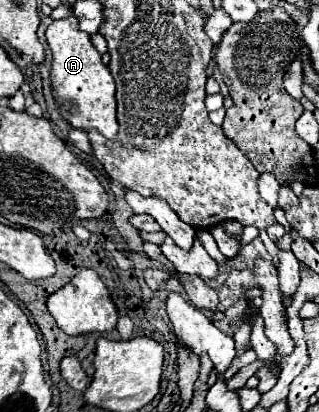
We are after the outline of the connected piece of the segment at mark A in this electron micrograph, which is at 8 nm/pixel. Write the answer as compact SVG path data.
M75 16L55 20L47 28L47 44L51 48L51 72L49 82L53 98L57 102L57 112L71 128L79 130L99 130L105 138L117 138L117 118L115 118L115 82L107 66L101 62L101 54L89 40L89 34L79 30Z

